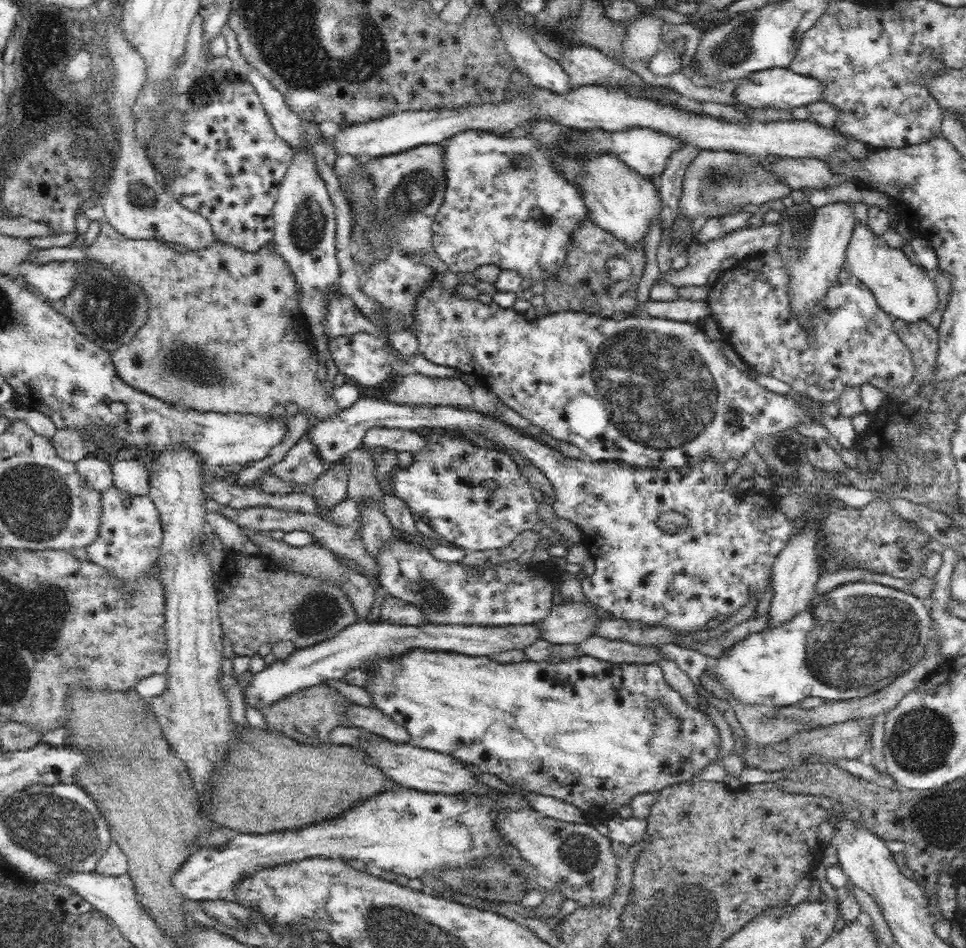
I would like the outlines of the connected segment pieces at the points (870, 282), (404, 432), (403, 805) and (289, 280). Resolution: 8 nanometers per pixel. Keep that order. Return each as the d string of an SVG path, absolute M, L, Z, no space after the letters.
M854 218L853 224L844 267L873 292L877 303L893 318L908 322L931 318L930 314L938 305L932 273L912 264L901 248L888 246L882 235L874 233L860 218Z
M376 424L365 430L362 444L368 448L385 447L397 452L411 452L416 454L422 450L424 439L420 433L409 429L388 428L384 424Z
M516 783L500 790L490 788L485 793L472 789L451 793L421 791L393 785L356 800L334 818L298 830L236 833L232 844L222 852L211 848L192 852L169 876L168 885L182 899L234 901L232 887L244 873L262 865L308 857L340 859L355 866L358 864L359 868L380 868L409 878L424 878L426 874L440 877L442 872L468 871L493 860L505 864L519 878L519 888L524 895L539 892L545 896L550 885L538 873L536 865L523 858L520 847L506 839L500 829L500 818L504 814L518 814L522 810L534 810L534 806L530 791Z
M104 220L100 234L92 241L92 244L88 244L84 248L84 256L89 261L98 265L113 268L118 274L126 272L135 282L143 284L148 289L148 295L150 295L150 317L148 322L140 328L140 332L134 336L130 344L120 346L113 353L118 375L132 388L140 389L175 407L194 409L202 412L212 411L224 414L238 413L241 415L252 415L264 421L276 418L274 410L276 410L278 404L282 403L295 404L299 406L300 410L305 410L308 415L314 414L320 420L324 420L324 418L328 418L328 416L332 416L341 410L334 397L328 397L324 387L316 379L318 366L316 357L317 348L316 344L314 344L314 338L308 331L303 318L302 309L300 308L301 294L295 280L295 275L290 265L280 256L272 241L264 243L260 250L250 253L214 238L203 249L182 252L182 250L176 250L174 246L168 246L166 242L160 240L130 240L129 238L124 238L113 229L113 226L110 226L110 223Z

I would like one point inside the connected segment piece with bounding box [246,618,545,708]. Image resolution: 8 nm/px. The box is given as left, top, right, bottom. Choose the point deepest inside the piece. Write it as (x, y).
(354, 646)

